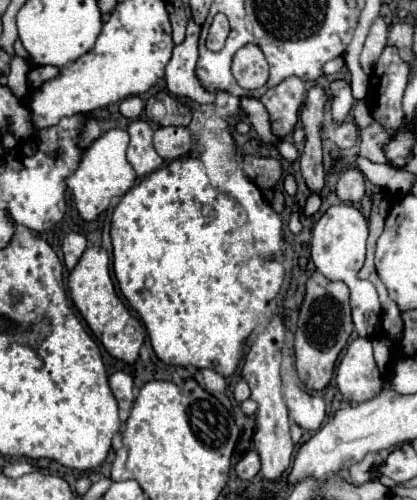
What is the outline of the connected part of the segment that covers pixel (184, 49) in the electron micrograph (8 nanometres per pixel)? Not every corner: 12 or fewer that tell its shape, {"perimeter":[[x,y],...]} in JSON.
{"perimeter":[[190,19],[186,39],[166,65],[172,95],[214,103],[194,73],[200,27]]}

